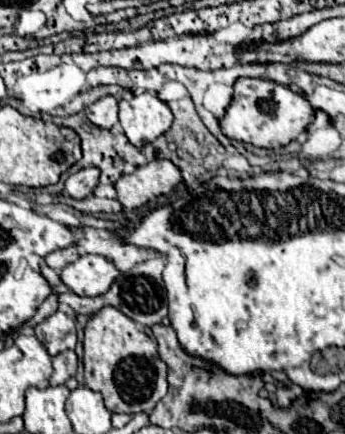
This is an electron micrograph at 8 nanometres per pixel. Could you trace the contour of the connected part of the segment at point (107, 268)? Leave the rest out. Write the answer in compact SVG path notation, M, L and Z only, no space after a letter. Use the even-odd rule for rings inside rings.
M84 254L60 272L60 280L78 296L98 296L112 286L118 274L118 268L104 256Z

